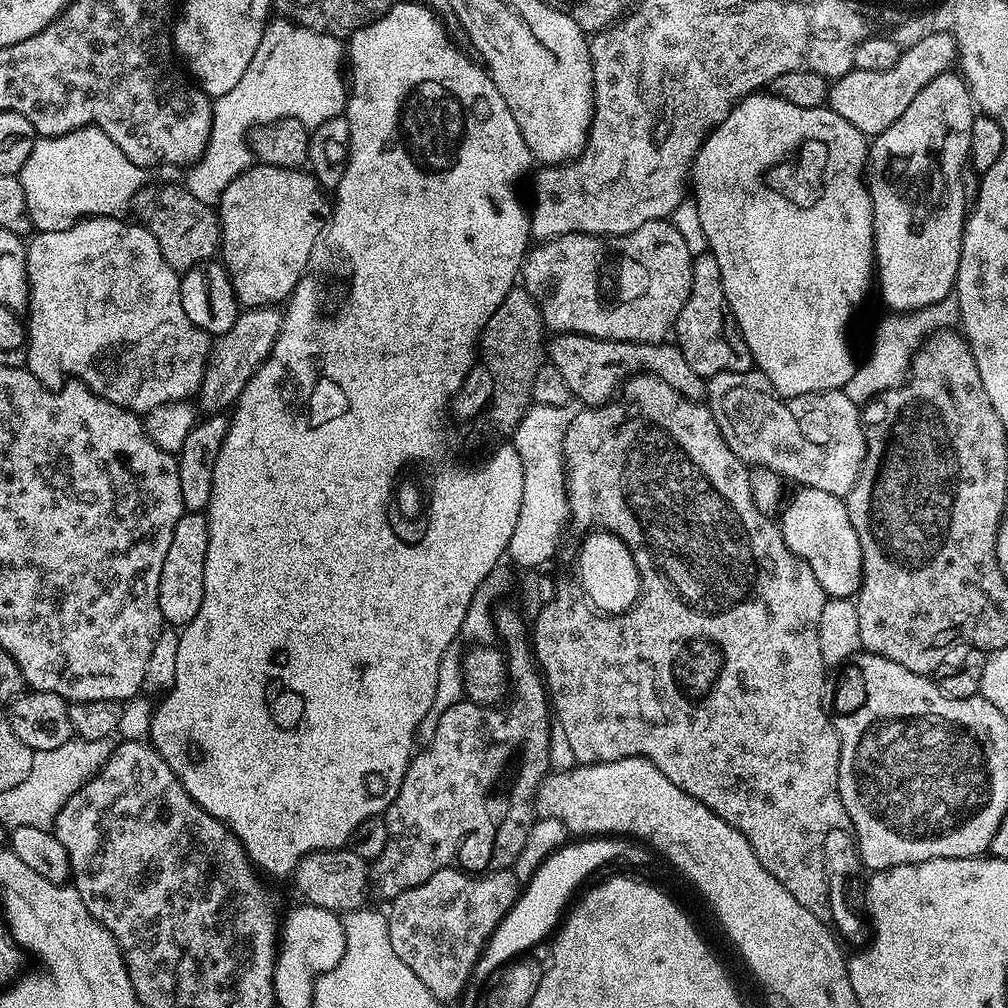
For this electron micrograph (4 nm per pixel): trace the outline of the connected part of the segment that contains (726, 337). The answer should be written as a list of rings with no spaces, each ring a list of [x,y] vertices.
[[[709,251],[699,253],[692,261],[690,298],[686,298],[686,306],[682,306],[682,314],[678,314],[676,319],[674,343],[677,348],[682,350],[682,358],[686,358],[686,362],[690,362],[694,374],[699,376],[707,378],[723,372],[753,371],[754,365],[750,354],[750,346],[746,346],[738,322],[726,302],[726,290],[722,290],[722,270],[718,270],[718,258],[714,258]]]

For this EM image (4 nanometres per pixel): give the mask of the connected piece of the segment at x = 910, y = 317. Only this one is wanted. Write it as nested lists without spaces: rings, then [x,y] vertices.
[[[922,308],[919,312],[905,312],[903,314],[888,314],[888,317],[876,328],[872,336],[872,349],[864,361],[859,361],[853,371],[850,382],[843,387],[853,402],[859,406],[867,405],[868,400],[880,396],[883,392],[899,389],[910,375],[912,357],[917,348],[924,343],[926,337],[937,331],[935,311],[932,308]]]

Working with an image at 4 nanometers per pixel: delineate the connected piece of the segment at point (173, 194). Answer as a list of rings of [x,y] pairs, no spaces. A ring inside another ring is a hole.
[[[164,184],[161,188],[145,187],[134,201],[134,209],[139,223],[158,238],[158,246],[177,270],[187,270],[198,266],[203,260],[213,259],[221,251],[220,217],[217,209],[209,201],[200,200],[189,192],[187,187],[176,184]]]

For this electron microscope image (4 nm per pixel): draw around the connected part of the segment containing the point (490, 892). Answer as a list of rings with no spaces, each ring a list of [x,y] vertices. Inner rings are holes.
[[[456,866],[438,870],[417,888],[390,901],[387,909],[390,946],[418,974],[418,982],[441,1002],[459,1001],[484,947],[521,896],[522,883],[512,870],[492,870],[489,876],[467,876]]]

